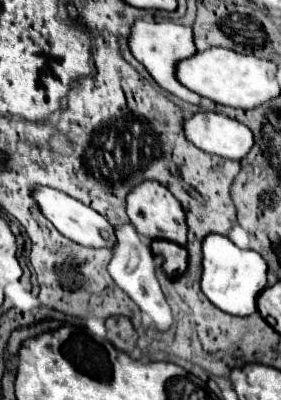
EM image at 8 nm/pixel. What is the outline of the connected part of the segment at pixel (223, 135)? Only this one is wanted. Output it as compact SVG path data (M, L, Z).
M196 113L192 119L186 119L184 133L198 149L226 159L242 159L254 147L252 131L220 113Z

